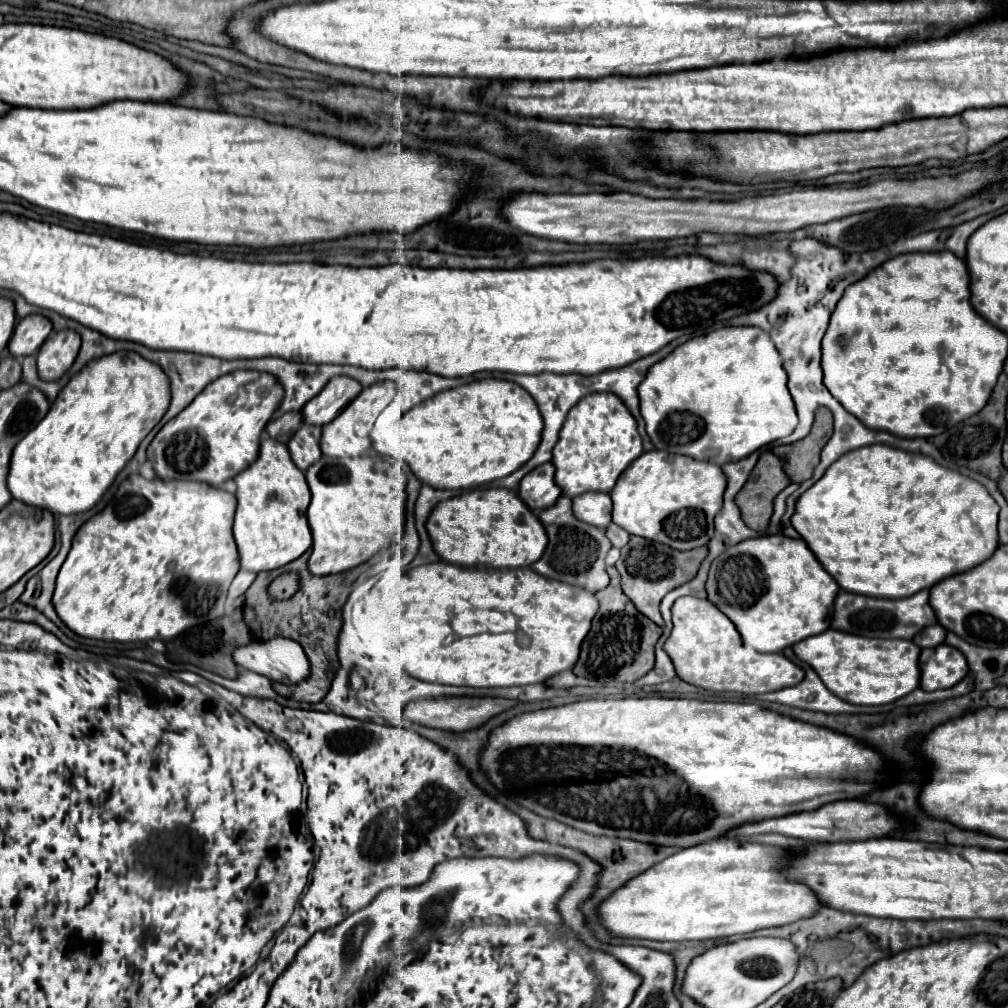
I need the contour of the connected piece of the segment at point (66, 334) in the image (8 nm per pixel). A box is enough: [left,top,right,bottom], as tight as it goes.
[38,330,80,380]

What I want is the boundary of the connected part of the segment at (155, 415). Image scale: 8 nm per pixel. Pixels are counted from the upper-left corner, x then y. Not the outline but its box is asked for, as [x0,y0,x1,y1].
[8,352,170,516]

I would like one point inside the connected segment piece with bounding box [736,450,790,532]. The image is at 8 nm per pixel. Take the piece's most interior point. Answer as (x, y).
(755, 500)

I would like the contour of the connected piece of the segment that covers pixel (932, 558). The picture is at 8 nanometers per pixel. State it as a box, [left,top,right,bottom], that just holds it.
[792,446,998,598]

